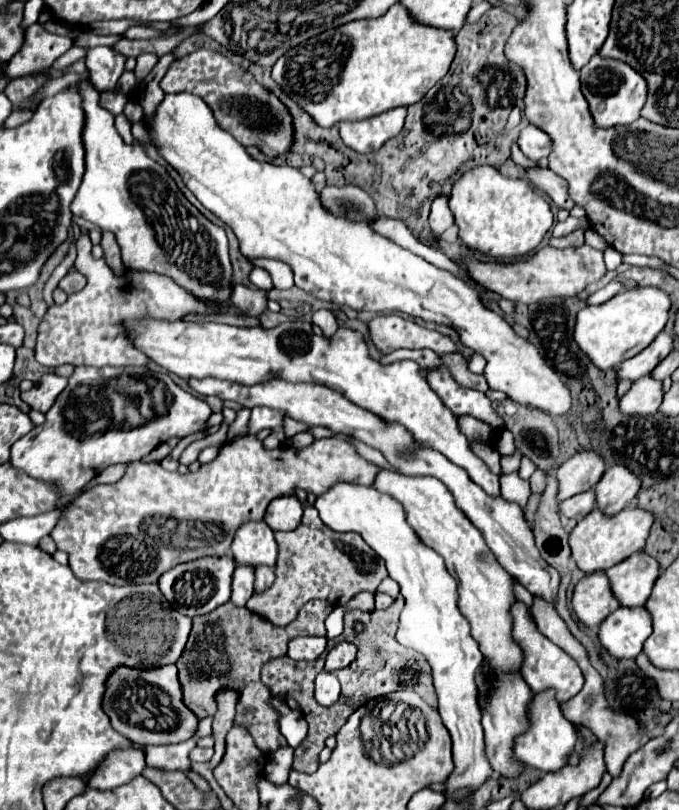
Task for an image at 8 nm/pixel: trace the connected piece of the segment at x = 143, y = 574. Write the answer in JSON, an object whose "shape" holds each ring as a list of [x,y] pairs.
{"shape":[[[244,435],[224,443],[218,457],[200,465],[196,473],[170,473],[164,471],[160,463],[130,463],[120,481],[84,489],[70,507],[66,507],[50,535],[56,541],[56,547],[68,553],[68,565],[80,581],[106,581],[120,587],[156,583],[162,573],[178,563],[194,561],[206,555],[226,555],[238,527],[248,521],[262,521],[272,499],[294,495],[296,489],[304,489],[306,493],[320,497],[336,483],[372,485],[374,471],[378,471],[378,467],[360,457],[356,449],[342,439],[316,439],[304,449],[296,449],[292,445],[264,449],[264,443],[256,435]]]}

